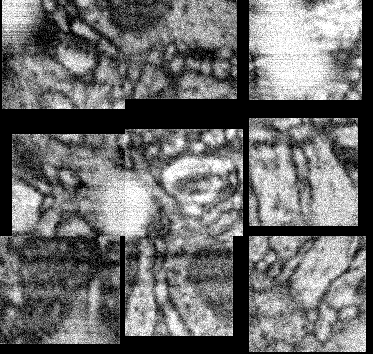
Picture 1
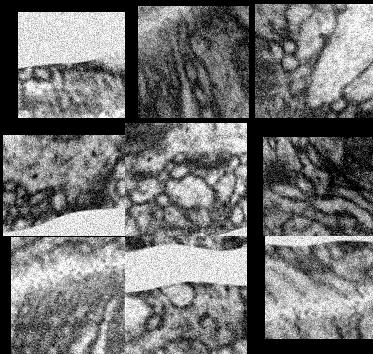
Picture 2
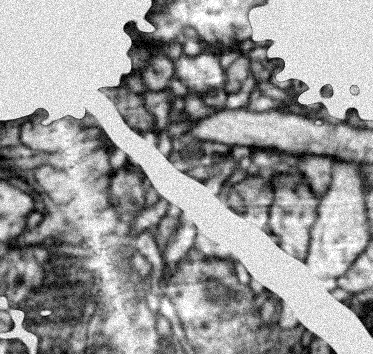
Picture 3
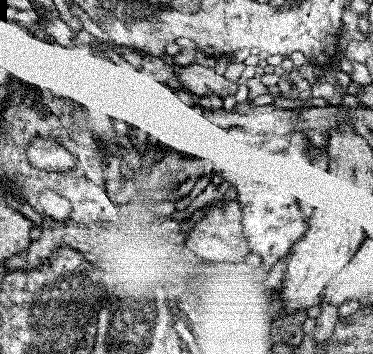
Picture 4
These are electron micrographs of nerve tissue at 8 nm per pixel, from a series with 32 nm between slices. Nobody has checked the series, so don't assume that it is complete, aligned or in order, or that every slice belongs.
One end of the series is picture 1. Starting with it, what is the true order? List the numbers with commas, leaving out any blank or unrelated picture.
1, 4, 2, 3

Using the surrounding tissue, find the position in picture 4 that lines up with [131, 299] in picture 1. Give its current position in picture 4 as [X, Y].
[153, 331]

